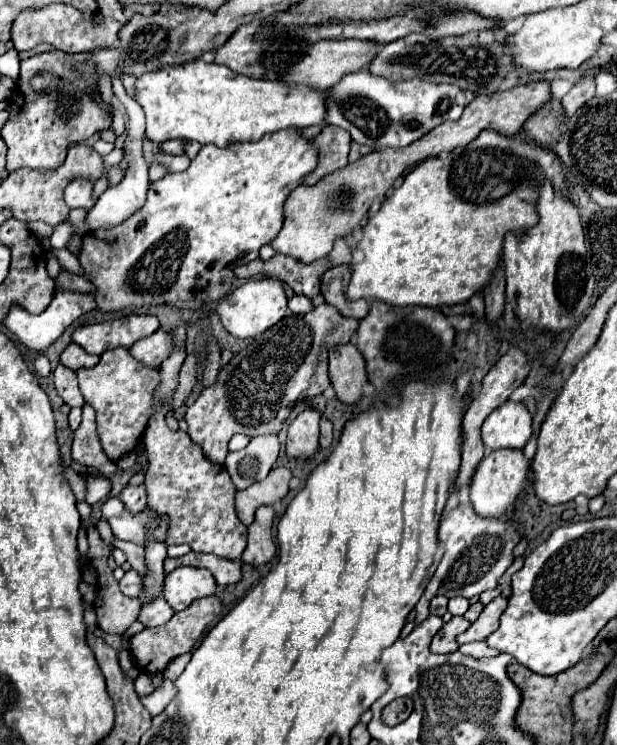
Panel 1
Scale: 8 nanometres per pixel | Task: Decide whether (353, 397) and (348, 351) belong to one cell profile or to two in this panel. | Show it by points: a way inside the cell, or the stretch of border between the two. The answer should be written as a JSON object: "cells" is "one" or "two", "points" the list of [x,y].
{"cells":"one","points":[[357,372]]}

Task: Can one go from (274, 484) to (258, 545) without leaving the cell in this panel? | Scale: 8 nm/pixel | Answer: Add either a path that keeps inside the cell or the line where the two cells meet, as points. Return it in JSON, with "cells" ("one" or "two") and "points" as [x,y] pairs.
{"cells":"two","points":[[248,526],[251,525],[251,523],[253,523],[255,513],[257,512],[257,509],[259,507],[262,507],[263,505],[273,506]]}

